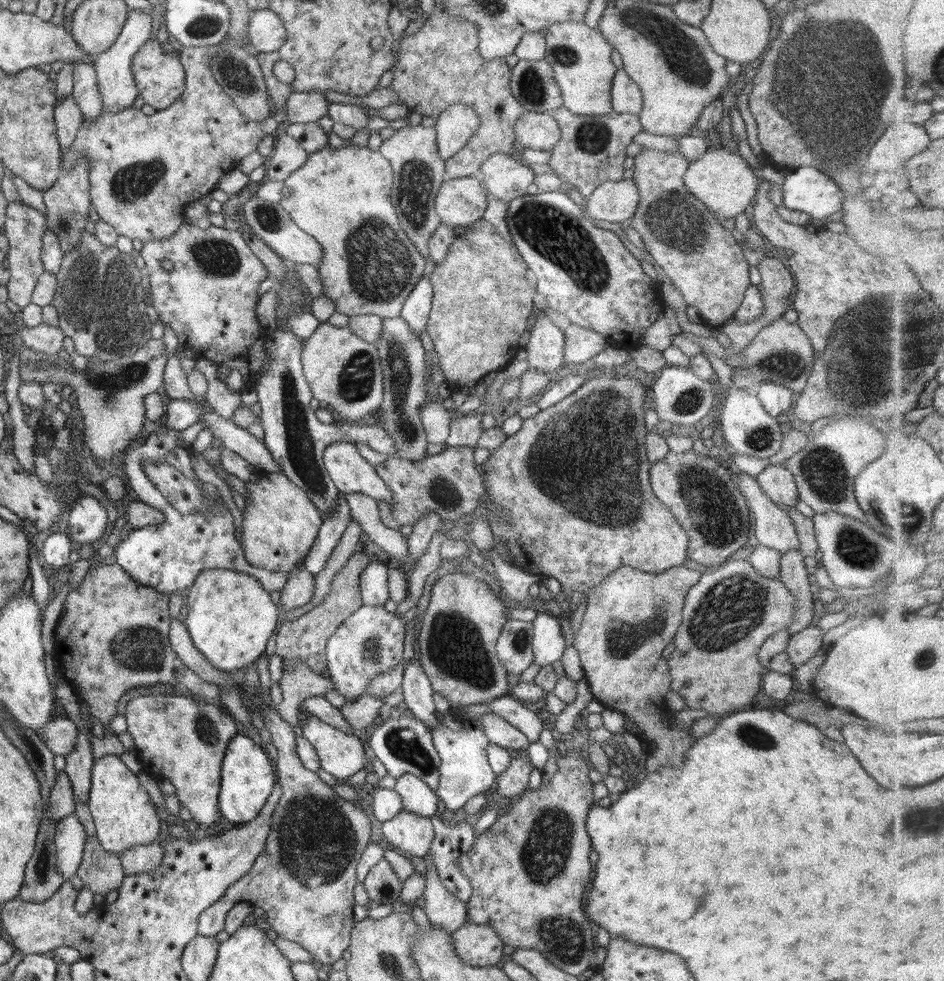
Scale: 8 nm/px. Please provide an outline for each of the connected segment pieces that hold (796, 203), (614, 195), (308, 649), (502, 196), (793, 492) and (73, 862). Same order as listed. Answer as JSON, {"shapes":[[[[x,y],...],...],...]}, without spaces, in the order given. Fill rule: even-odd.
{"shapes":[[[[804,166],[786,172],[785,181],[782,184],[782,192],[784,206],[786,206],[786,208],[792,211],[806,212],[806,215],[810,215],[812,220],[814,219],[814,221],[811,222],[815,222],[816,220],[816,223],[812,224],[820,227],[826,223],[826,218],[839,212],[840,204],[842,204],[842,196],[844,196],[844,192],[838,188],[837,184],[834,184],[834,182],[828,178],[827,174],[810,166]]],[[[633,179],[607,180],[586,201],[586,214],[593,219],[625,224],[636,213],[639,190]]],[[[355,553],[350,556],[346,565],[334,575],[330,584],[330,591],[324,602],[316,604],[316,608],[302,614],[299,618],[290,620],[280,626],[276,637],[275,653],[282,658],[283,663],[291,658],[302,659],[316,674],[321,674],[327,668],[325,646],[328,639],[338,631],[338,628],[348,617],[354,615],[363,606],[358,579],[364,568],[370,563],[370,558],[364,553]]],[[[500,151],[491,154],[482,163],[479,179],[495,198],[509,204],[526,194],[526,188],[533,183],[535,173],[530,166]]],[[[768,465],[756,476],[757,483],[777,505],[796,506],[799,501],[793,474],[783,465]]],[[[74,813],[57,821],[55,832],[57,871],[66,882],[78,870],[86,839],[86,831]]]]}

